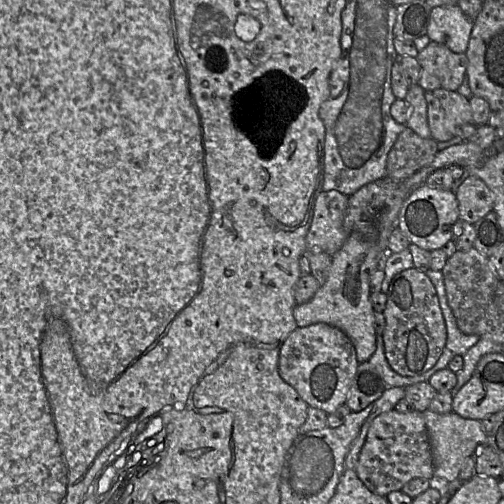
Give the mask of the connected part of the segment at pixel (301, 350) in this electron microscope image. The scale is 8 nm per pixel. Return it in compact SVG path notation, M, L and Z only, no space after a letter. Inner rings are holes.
M326 323L297 327L286 338L279 354L279 374L311 407L332 414L346 403L359 362L349 337Z

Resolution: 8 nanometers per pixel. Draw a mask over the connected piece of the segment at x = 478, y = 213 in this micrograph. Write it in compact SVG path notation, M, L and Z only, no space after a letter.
M469 175L456 193L459 219L474 224L493 210L494 195L477 176Z

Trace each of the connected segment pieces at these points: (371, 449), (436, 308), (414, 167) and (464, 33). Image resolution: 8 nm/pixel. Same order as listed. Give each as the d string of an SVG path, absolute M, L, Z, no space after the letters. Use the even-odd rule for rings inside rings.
M393 409L378 415L368 429L356 473L371 492L384 497L401 490L412 479L432 479L434 460L423 413L416 410L402 413Z
M415 267L396 274L390 282L385 309L385 328L381 334L390 367L401 376L419 376L430 370L439 360L447 340L447 329L436 289L426 273Z
M405 127L388 153L386 176L393 181L404 181L429 166L438 151L436 140L422 138Z
M458 5L439 6L431 9L426 35L454 53L465 53L473 25Z

